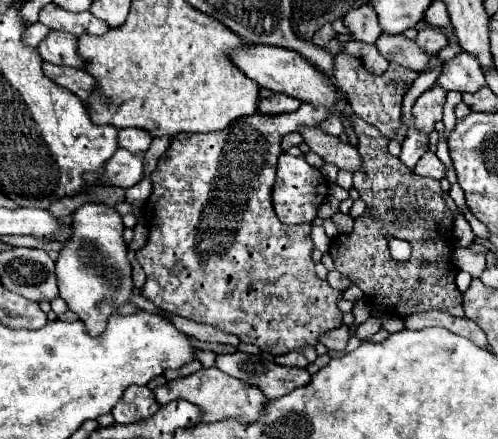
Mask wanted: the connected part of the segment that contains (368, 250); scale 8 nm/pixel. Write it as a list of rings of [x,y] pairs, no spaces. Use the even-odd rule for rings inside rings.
[[[354,114],[350,116],[350,124],[358,136],[358,154],[362,158],[360,170],[354,172],[354,188],[360,192],[360,198],[366,202],[368,208],[362,218],[354,220],[352,234],[340,234],[338,238],[332,240],[330,256],[334,258],[336,270],[342,272],[344,276],[348,276],[356,286],[360,286],[366,294],[366,300],[370,300],[372,304],[384,306],[384,310],[390,314],[408,316],[408,314],[424,312],[424,310],[444,310],[454,316],[464,316],[462,292],[456,288],[456,282],[454,282],[458,268],[448,258],[450,248],[452,248],[450,244],[454,242],[454,236],[452,236],[454,216],[442,200],[440,182],[432,180],[432,178],[416,176],[412,170],[404,168],[404,164],[388,152],[388,138],[384,134],[380,134],[378,128],[374,128],[372,124],[364,122],[362,118],[354,116]],[[386,234],[410,242],[410,246],[412,246],[410,260],[394,262],[390,258]]]

